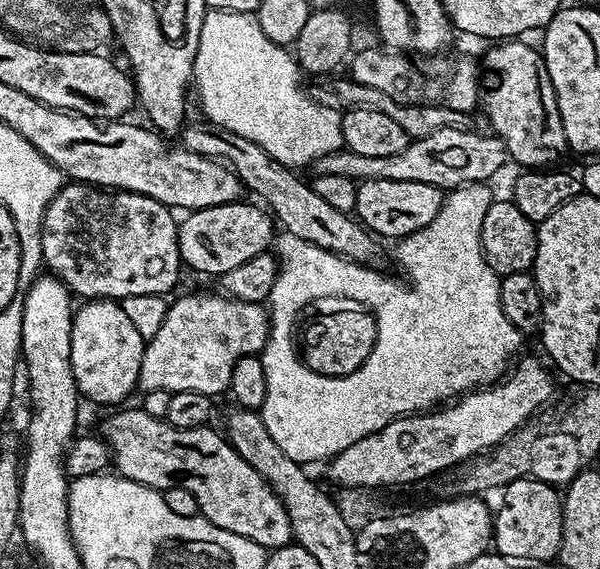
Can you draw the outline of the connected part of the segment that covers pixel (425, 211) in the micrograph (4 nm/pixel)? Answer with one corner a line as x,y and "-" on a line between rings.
372,179
358,185
354,213
371,233
379,238
405,239
416,231
428,227
432,219
442,210
443,190
432,187
432,183
404,183
401,179

